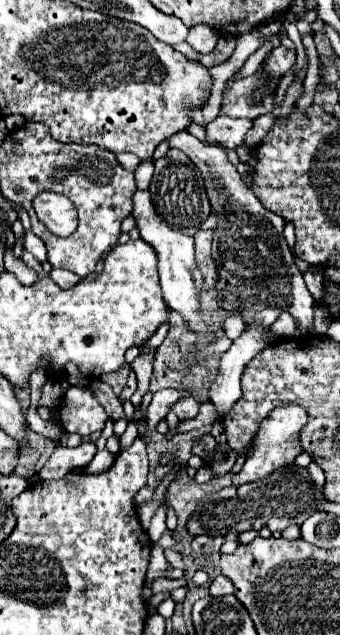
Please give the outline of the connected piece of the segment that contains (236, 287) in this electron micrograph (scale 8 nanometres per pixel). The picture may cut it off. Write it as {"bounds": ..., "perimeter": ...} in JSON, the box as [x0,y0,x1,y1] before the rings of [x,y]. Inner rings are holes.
{"bounds":[167,131,313,335],"perimeter":[[[187,131],[175,133],[167,143],[169,147],[181,149],[197,165],[205,179],[211,211],[217,215],[211,255],[219,277],[219,283],[215,285],[219,307],[225,311],[255,313],[265,309],[265,303],[289,303],[287,311],[297,319],[299,329],[307,335],[313,333],[313,297],[307,291],[303,275],[283,237],[283,217],[267,211],[259,203],[221,147],[205,145]]]}

